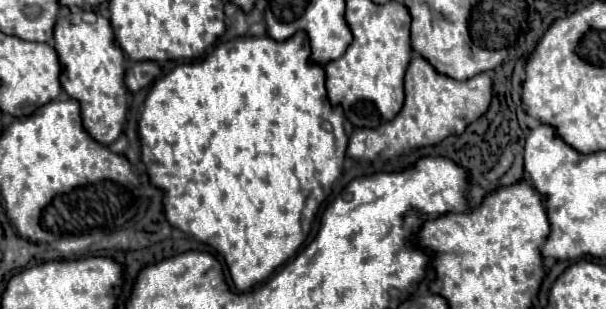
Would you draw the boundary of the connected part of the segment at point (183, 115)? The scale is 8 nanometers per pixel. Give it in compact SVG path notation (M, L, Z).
M304 32L294 34L286 42L274 42L268 36L234 38L230 42L220 44L214 52L210 52L210 56L198 62L180 64L170 74L158 78L144 100L144 110L138 120L142 162L150 176L150 184L164 192L162 204L164 204L166 220L174 228L212 246L224 258L224 264L238 292L246 292L254 288L256 284L266 280L278 266L282 266L286 260L290 260L296 254L296 250L302 246L302 242L310 234L310 228L320 210L320 204L328 198L328 194L332 192L332 184L342 174L342 164L344 164L344 154L346 154L346 144L348 144L348 138L344 134L344 112L340 110L340 106L330 104L326 96L326 88L324 88L324 68L320 64L310 64L308 56L310 56L310 48L306 48Z

